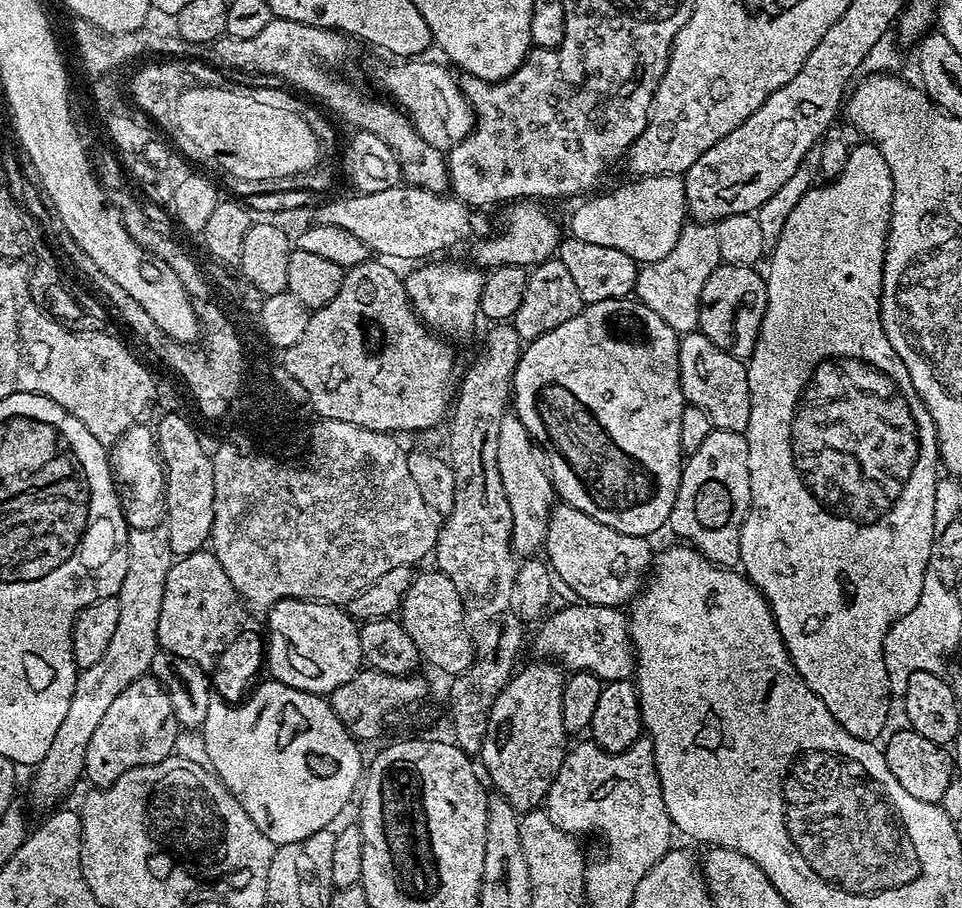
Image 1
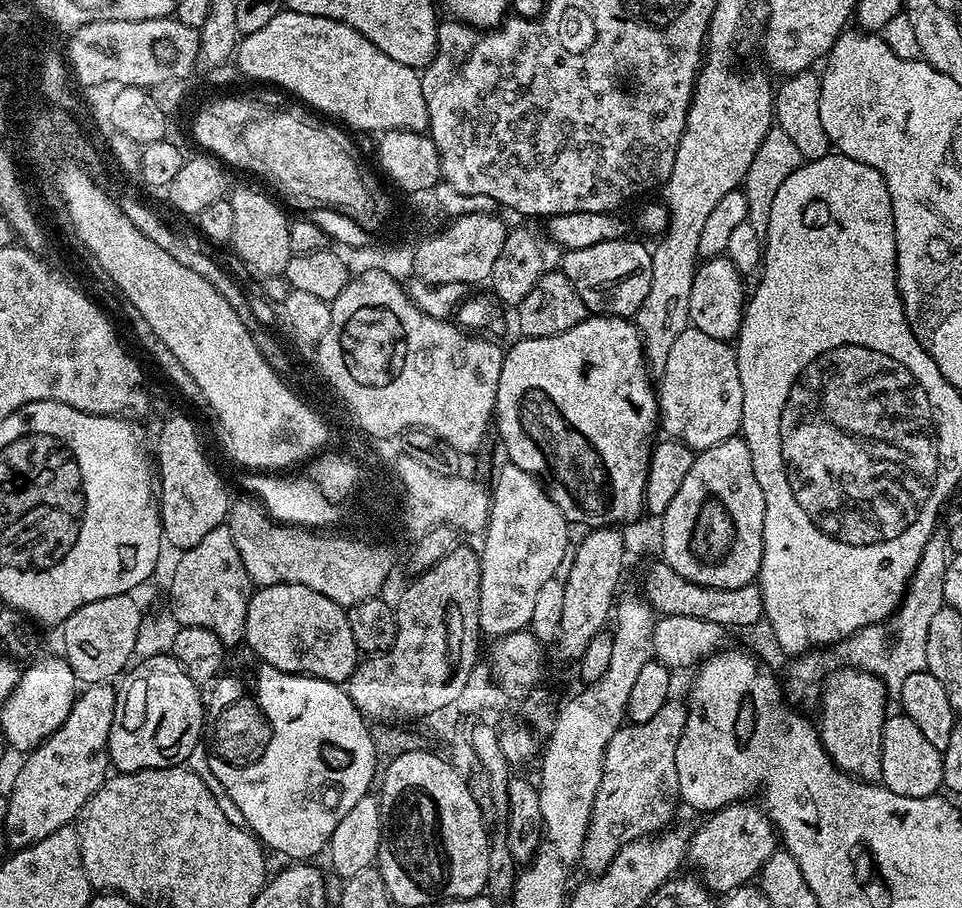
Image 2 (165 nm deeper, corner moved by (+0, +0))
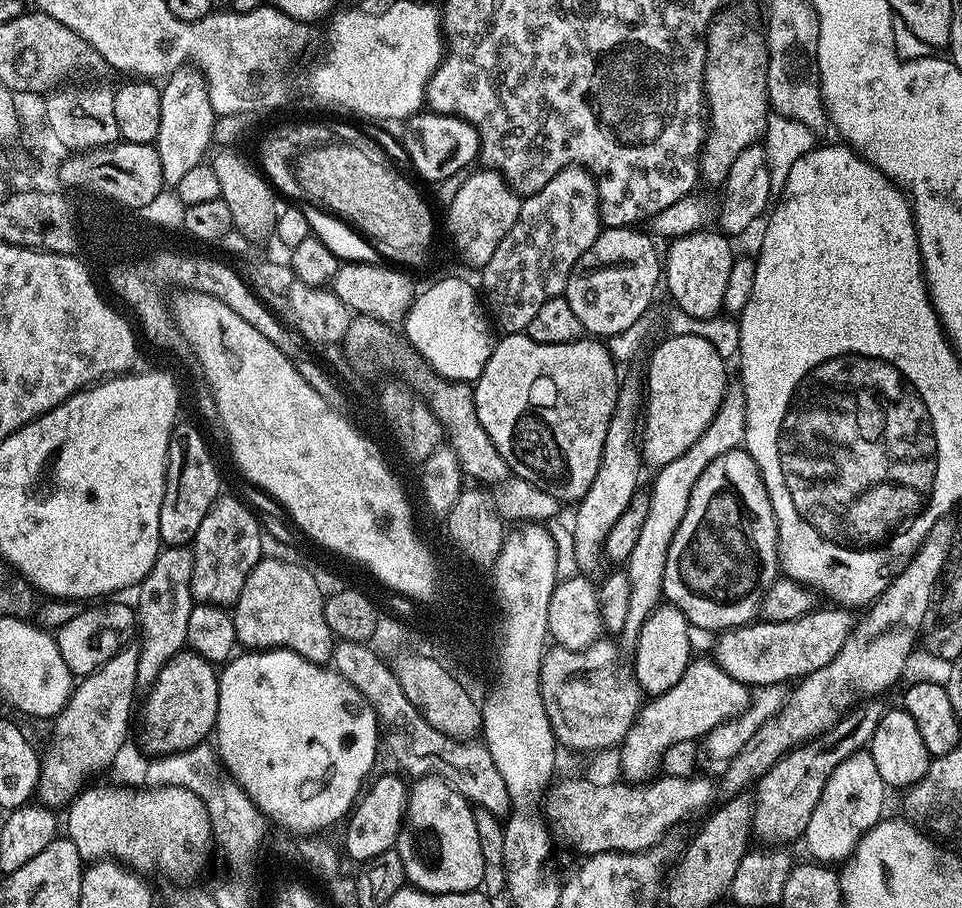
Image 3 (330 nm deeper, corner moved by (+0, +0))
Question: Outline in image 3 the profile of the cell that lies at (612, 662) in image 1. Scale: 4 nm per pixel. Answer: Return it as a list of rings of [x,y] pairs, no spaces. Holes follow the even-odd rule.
[[[843,606],[827,607],[817,607],[794,622],[764,620],[763,622],[744,624],[741,628],[729,628],[728,631],[719,633],[715,637],[716,653],[714,653],[717,666],[726,670],[726,674],[730,674],[730,678],[747,684],[753,689],[765,688],[767,684],[784,686],[787,685],[787,680],[796,682],[816,670],[822,670],[822,666],[826,666],[842,650],[842,646],[852,635],[854,627],[853,613],[849,609]]]

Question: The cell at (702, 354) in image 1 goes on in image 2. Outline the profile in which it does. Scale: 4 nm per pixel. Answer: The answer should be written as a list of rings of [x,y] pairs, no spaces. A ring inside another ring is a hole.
[[[691,326],[678,334],[678,342],[670,349],[670,358],[666,358],[666,366],[658,380],[658,420],[671,439],[680,440],[693,450],[718,446],[718,442],[726,442],[726,438],[741,431],[742,378],[738,374],[735,347],[729,341],[710,338]]]

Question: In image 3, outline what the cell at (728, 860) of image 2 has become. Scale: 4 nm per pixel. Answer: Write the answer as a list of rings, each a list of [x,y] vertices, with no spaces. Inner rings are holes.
[[[868,698],[857,703],[860,704],[857,708],[856,705],[849,707],[839,722],[827,732],[821,732],[819,736],[787,752],[766,775],[760,778],[756,786],[758,788],[756,792],[754,791],[756,812],[752,815],[752,831],[757,841],[760,839],[760,842],[768,846],[786,846],[790,840],[799,841],[803,837],[806,822],[810,822],[810,814],[814,814],[814,806],[818,806],[822,798],[822,790],[830,776],[834,774],[834,770],[843,760],[850,758],[850,754],[867,749],[871,745],[872,735],[882,715],[880,702],[879,699]]]

